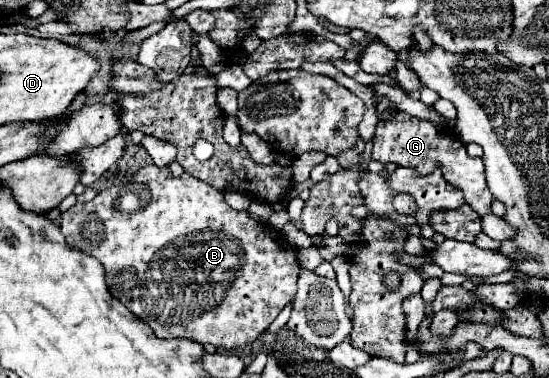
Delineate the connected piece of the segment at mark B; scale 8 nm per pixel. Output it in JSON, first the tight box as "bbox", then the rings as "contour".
{"bbox":[60,165,300,351],"contour":[[[148,165],[148,167],[140,169],[130,181],[112,185],[110,189],[98,193],[88,203],[76,203],[74,207],[70,207],[66,213],[60,215],[60,229],[70,247],[74,247],[86,255],[90,253],[104,265],[106,285],[110,289],[110,295],[116,297],[118,301],[122,301],[138,319],[148,323],[160,339],[176,339],[176,337],[178,339],[194,339],[198,343],[210,343],[214,347],[232,351],[232,349],[244,347],[246,343],[254,341],[296,295],[296,279],[298,279],[300,263],[296,259],[296,249],[284,241],[280,231],[276,231],[274,227],[266,225],[266,223],[254,221],[246,211],[236,211],[236,209],[228,207],[224,197],[220,195],[220,191],[214,189],[212,185],[206,185],[204,181],[190,177],[188,173],[182,173],[180,177],[172,177],[168,167]]]}

